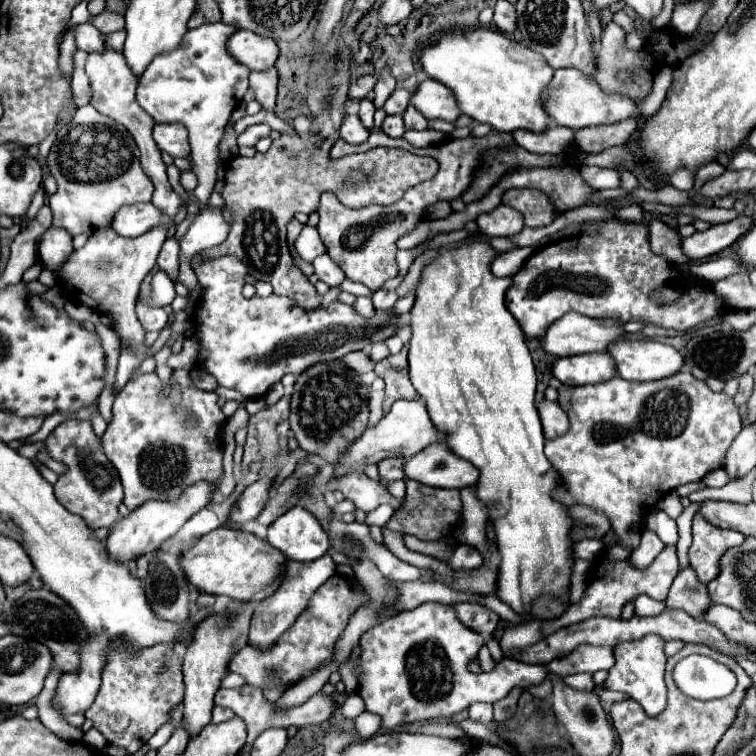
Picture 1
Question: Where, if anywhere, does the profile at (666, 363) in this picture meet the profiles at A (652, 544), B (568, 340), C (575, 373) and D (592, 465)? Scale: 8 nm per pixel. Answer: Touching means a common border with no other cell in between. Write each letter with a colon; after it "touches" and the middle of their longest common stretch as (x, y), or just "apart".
A: apart
B: touches (612, 342)
C: touches (612, 360)
D: touches (647, 380)

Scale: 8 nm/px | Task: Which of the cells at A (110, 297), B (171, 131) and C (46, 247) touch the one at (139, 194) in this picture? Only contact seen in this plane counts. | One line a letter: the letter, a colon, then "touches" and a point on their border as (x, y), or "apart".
A: touches (97, 230)
B: apart
C: touches (63, 227)

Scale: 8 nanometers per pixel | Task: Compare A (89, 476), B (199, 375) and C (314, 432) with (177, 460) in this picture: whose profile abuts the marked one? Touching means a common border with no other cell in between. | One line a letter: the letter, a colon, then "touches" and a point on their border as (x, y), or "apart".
A: touches (114, 468)
B: touches (198, 386)
C: apart

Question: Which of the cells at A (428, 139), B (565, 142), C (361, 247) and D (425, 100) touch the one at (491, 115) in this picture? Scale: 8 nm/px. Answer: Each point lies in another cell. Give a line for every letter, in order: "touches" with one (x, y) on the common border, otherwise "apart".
A: apart
B: touches (530, 130)
C: touches (502, 131)
D: touches (449, 91)

